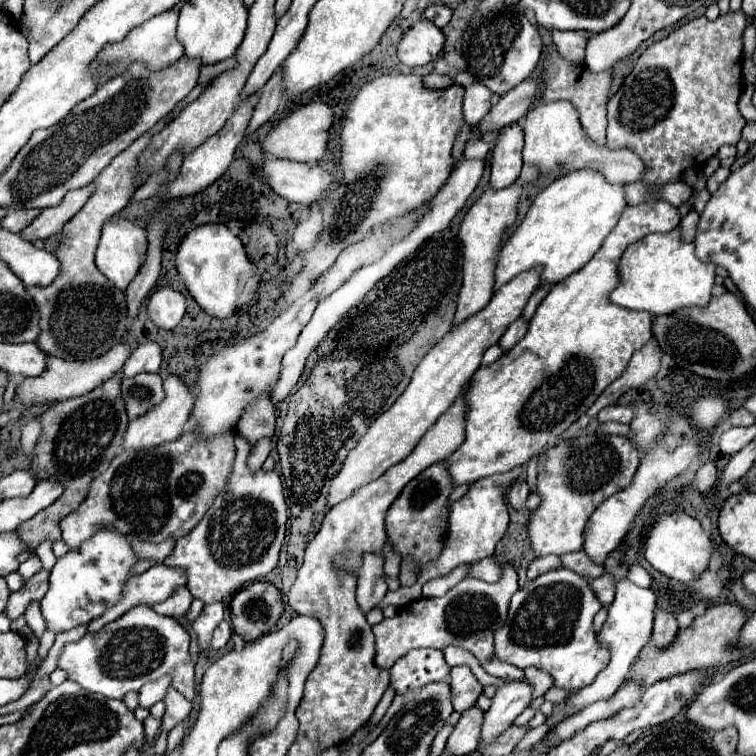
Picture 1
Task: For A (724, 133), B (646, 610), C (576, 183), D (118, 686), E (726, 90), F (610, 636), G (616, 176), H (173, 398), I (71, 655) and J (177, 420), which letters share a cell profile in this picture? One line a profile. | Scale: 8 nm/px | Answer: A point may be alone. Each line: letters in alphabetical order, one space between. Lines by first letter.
A E
B F
C
D I
G
H J

